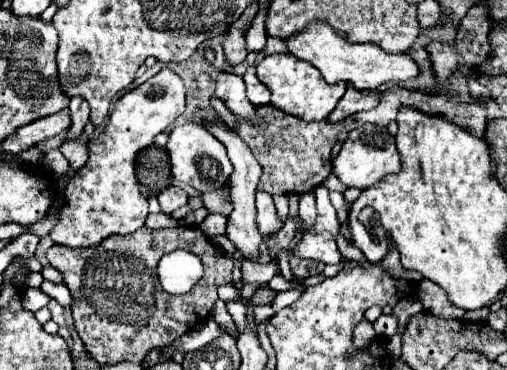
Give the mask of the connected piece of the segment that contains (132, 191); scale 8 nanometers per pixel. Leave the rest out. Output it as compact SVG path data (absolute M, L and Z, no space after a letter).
M163 67L155 77L139 85L137 89L125 93L111 113L109 125L99 135L99 139L91 139L89 143L89 159L87 163L77 171L77 175L67 183L65 187L65 207L61 209L61 219L49 233L49 237L65 247L89 247L101 243L109 235L129 235L145 225L145 217L149 213L149 203L139 191L139 183L135 177L135 155L139 149L153 145L155 135L159 135L165 127L169 127L183 111L185 111L185 83L181 75L171 71L169 67Z

